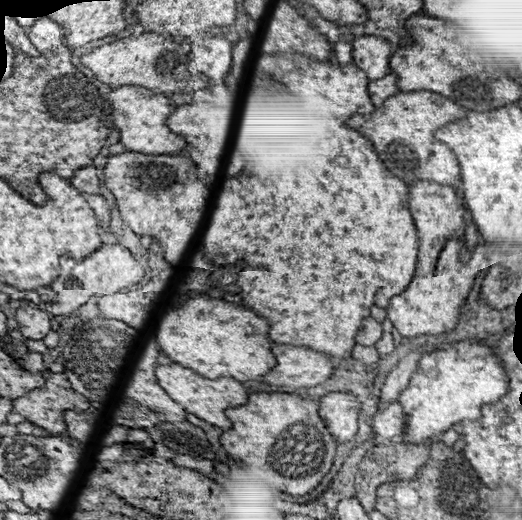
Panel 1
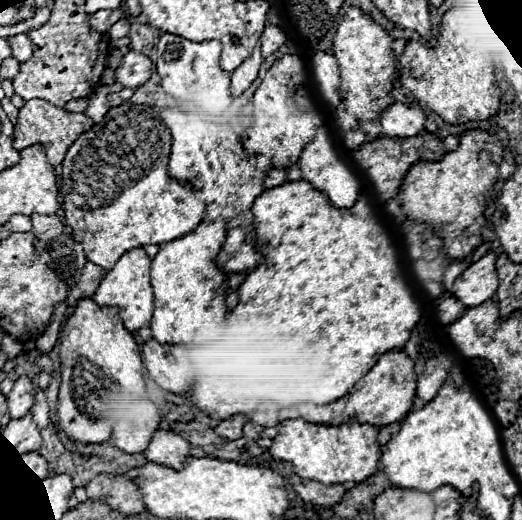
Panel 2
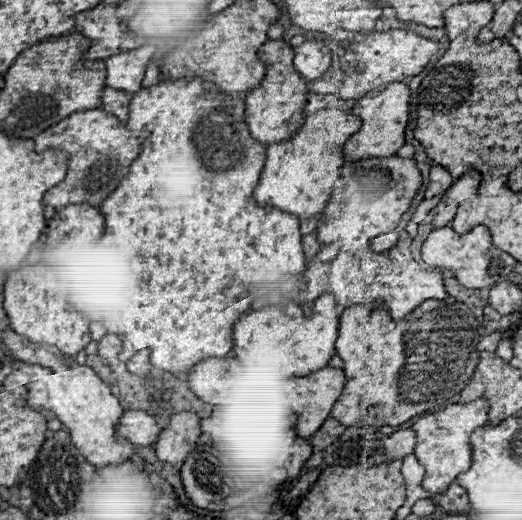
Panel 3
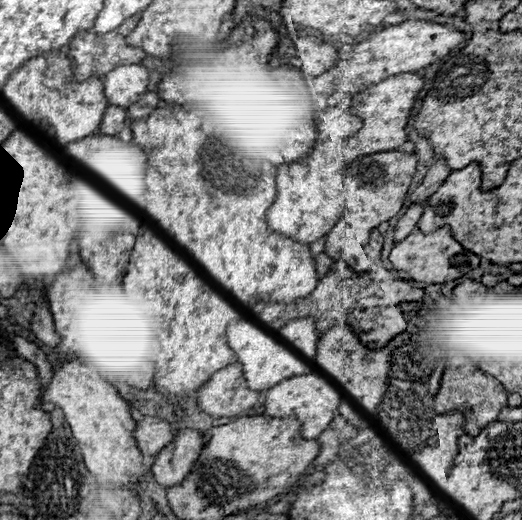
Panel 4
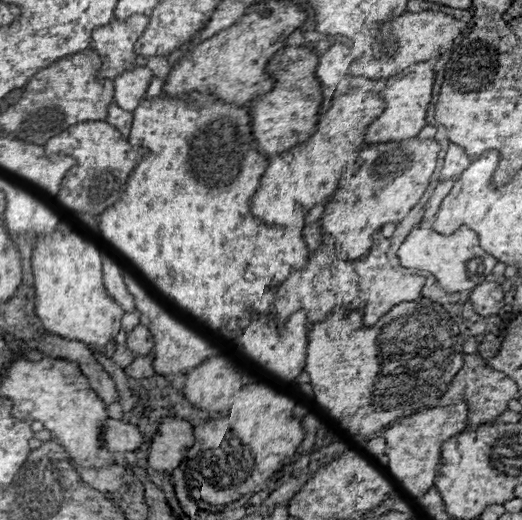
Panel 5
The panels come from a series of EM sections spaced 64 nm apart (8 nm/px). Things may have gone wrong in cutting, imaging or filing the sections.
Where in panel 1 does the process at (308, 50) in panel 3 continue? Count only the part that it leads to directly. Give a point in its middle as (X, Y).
(211, 59)

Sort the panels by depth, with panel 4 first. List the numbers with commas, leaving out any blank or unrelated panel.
4, 2, 3, 5, 1

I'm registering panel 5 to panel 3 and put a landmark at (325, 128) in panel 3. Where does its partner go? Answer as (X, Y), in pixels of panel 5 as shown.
(348, 113)

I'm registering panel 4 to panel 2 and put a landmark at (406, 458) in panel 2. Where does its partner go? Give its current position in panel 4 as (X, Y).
(45, 245)

